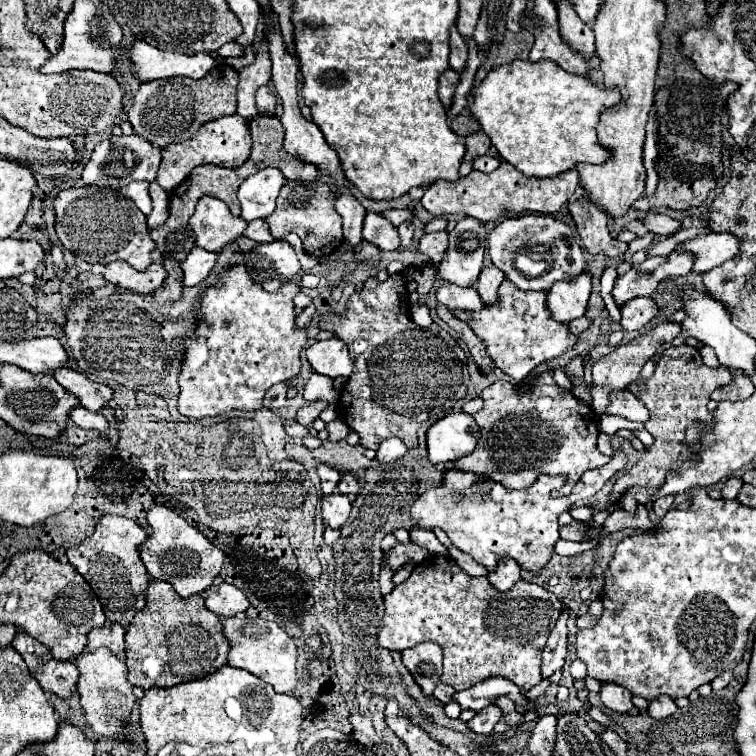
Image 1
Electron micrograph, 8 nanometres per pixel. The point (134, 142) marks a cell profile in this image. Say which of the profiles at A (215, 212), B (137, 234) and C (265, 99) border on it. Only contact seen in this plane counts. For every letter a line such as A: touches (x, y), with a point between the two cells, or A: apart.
A: apart
B: touches (100, 186)
C: apart

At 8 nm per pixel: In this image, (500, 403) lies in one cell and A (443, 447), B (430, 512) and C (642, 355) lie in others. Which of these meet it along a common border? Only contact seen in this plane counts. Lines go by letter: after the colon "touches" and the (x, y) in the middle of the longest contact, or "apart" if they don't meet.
A: touches (477, 441)
B: touches (514, 488)
C: touches (594, 410)

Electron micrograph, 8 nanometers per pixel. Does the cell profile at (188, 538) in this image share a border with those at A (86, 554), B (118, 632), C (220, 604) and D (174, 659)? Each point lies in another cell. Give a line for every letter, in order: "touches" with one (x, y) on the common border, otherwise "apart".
A: touches (141, 557)
B: apart
C: touches (209, 587)
D: touches (175, 590)

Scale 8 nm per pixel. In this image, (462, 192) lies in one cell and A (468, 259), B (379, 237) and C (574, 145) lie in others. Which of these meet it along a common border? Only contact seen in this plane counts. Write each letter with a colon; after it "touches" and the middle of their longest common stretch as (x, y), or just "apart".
A: touches (473, 216)
B: apart
C: touches (533, 177)

